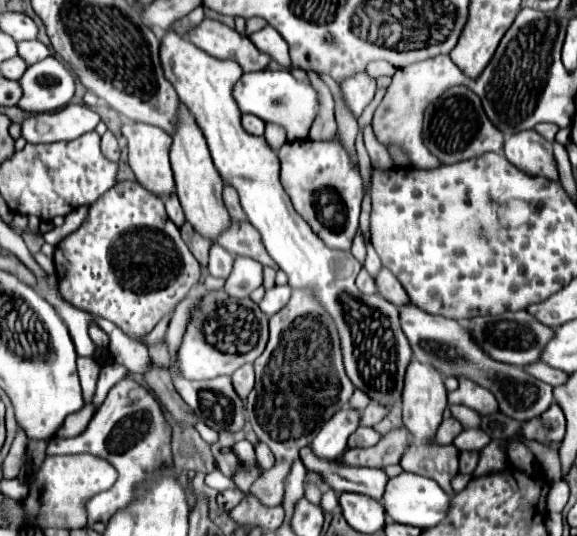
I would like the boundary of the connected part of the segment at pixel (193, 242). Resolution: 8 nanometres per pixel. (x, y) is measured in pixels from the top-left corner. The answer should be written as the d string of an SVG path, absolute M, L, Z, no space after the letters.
M184 222L184 224L180 226L180 232L182 232L182 240L188 244L190 252L196 256L196 260L200 262L200 266L206 266L206 264L208 264L208 250L210 250L210 246L212 246L210 238L198 234L198 232L194 230L194 226L190 226L190 222Z

